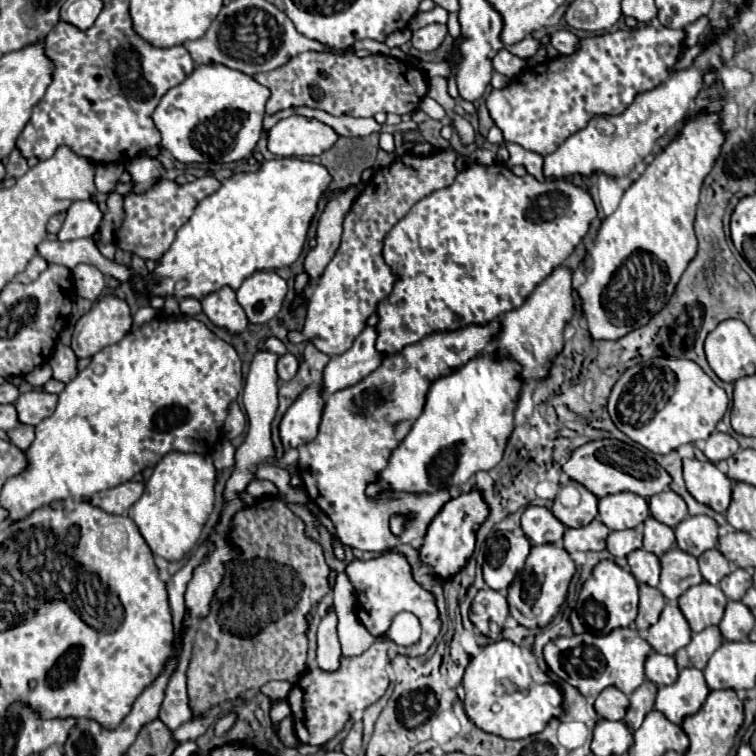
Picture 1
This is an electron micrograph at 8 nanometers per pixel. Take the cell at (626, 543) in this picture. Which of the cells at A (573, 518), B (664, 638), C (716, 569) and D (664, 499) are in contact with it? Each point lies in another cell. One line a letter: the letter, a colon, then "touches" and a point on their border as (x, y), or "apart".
A: apart
B: apart
C: apart
D: apart

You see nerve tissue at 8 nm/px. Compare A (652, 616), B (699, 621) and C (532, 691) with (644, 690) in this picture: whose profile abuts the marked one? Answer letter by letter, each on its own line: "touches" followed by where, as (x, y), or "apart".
A: apart
B: apart
C: apart

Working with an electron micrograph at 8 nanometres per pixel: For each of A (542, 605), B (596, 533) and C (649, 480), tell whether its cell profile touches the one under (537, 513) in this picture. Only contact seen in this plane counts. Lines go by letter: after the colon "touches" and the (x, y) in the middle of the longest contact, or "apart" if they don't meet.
A: touches (546, 543)
B: touches (562, 536)
C: apart

